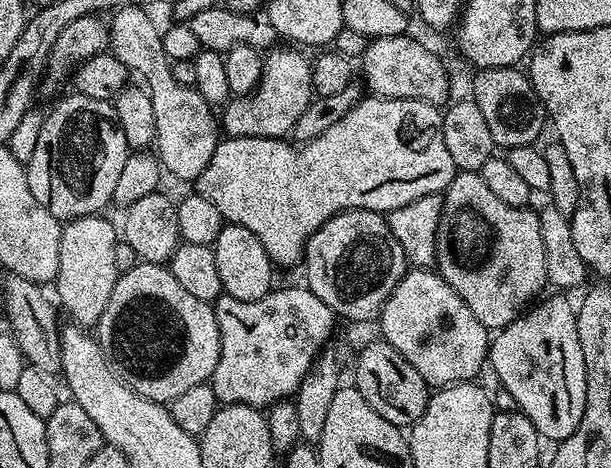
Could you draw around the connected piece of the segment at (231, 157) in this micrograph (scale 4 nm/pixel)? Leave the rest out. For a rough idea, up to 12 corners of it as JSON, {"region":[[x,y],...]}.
{"region":[[365,96],[317,139],[222,137],[195,180],[274,267],[459,173],[442,111]]}

